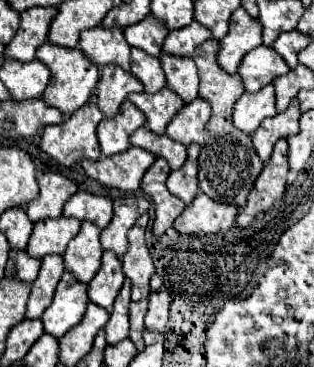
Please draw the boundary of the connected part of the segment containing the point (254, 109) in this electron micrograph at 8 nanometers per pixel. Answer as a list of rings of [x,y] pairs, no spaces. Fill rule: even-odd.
[[[273,84],[265,86],[263,90],[259,90],[257,94],[249,94],[245,92],[233,110],[233,126],[245,134],[253,134],[261,120],[265,118],[273,118],[277,114],[275,110],[275,90]]]

